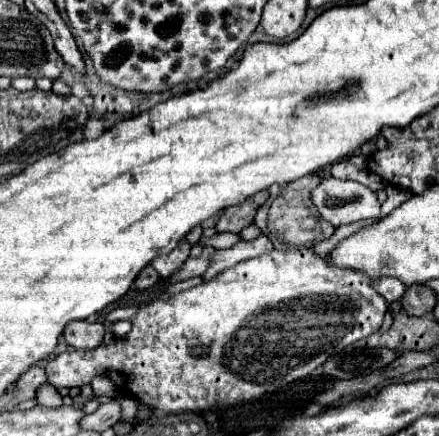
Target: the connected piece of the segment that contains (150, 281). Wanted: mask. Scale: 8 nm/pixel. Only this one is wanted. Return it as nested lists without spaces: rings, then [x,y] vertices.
[[[148,265],[148,267],[144,267],[144,271],[136,277],[134,287],[136,287],[136,289],[148,289],[148,287],[156,285],[158,279],[160,279],[160,275],[156,273],[156,269],[154,269],[152,265]]]

